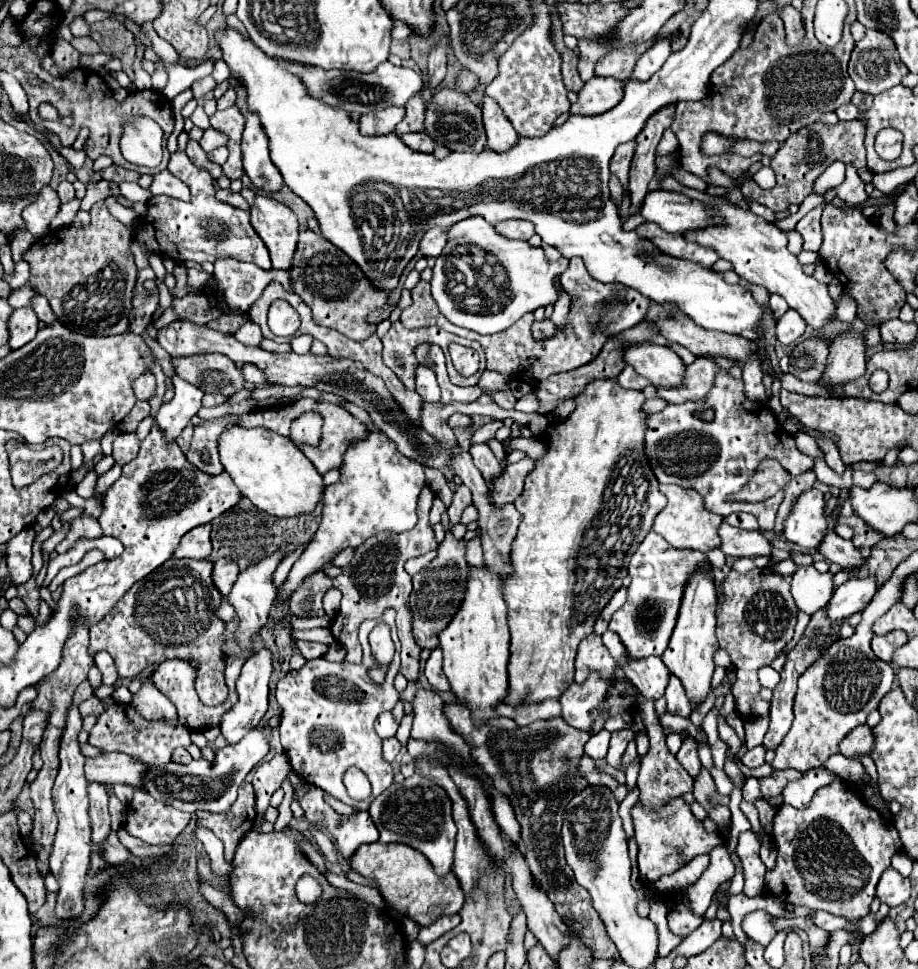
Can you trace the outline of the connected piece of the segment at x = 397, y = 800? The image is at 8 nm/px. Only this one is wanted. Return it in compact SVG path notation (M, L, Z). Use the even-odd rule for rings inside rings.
M414 774L402 784L394 782L386 792L374 798L368 812L380 832L380 842L400 842L420 850L432 862L438 876L444 876L452 870L456 824L452 820L452 802L442 786L422 778L420 774Z

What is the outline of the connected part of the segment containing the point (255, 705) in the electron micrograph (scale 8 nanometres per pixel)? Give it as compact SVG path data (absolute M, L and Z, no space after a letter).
M262 648L258 652L258 656L252 656L246 660L240 678L236 680L236 690L238 690L238 702L222 714L220 720L220 732L226 738L226 744L236 744L240 742L254 726L258 726L258 722L262 720L262 716L268 710L268 682L270 682L270 674L272 674L272 654L270 650Z

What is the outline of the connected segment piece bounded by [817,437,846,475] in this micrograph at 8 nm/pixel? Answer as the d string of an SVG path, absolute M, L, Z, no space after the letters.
M820 437L817 440L821 450L825 454L825 461L837 474L842 475L846 465L842 462L839 452L833 442L825 437Z

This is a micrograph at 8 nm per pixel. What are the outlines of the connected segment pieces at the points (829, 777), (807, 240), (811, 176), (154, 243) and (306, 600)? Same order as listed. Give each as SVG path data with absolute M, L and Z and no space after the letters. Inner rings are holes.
M814 768L810 772L806 772L800 780L788 782L788 786L784 788L784 802L794 808L806 808L806 804L810 804L810 800L814 796L814 792L832 784L834 778L836 778L834 772L830 772L826 768Z
M825 205L816 206L814 210L810 210L798 224L796 224L796 232L802 236L804 244L802 250L812 250L818 252L820 244L822 244L822 232L820 232L820 216Z
M850 120L850 122L838 122L834 126L828 124L810 124L810 128L802 128L802 132L796 132L790 136L790 140L784 142L784 156L780 154L780 174L776 176L776 186L772 190L762 190L752 178L744 180L742 194L756 200L758 204L782 212L788 210L790 204L802 204L802 200L812 194L812 184L816 178L826 170L826 164L840 160L846 164L860 162L860 166L866 166L866 150L864 150L864 124L862 120Z
M180 150L170 156L168 170L190 188L192 198L190 202L180 202L170 196L154 196L148 202L146 214L138 218L138 236L132 240L132 252L138 268L148 266L148 254L152 252L162 252L162 256L168 256L172 260L176 260L178 254L182 262L194 260L202 264L206 260L214 262L216 258L236 258L240 262L254 262L262 270L272 268L266 246L250 224L248 210L238 210L216 200L214 180L206 170L190 164L186 152Z
M316 572L306 576L306 580L294 590L294 594L288 600L290 612L296 618L306 618L306 612L310 616L322 616L322 596L326 590L332 588L332 578L324 576L324 572ZM318 612L318 614L314 614Z

